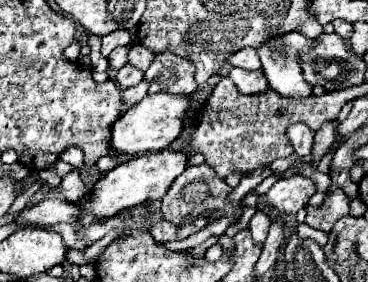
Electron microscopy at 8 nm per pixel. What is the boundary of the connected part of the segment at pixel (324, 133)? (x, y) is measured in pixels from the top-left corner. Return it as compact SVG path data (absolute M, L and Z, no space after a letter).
M326 122L324 128L320 128L316 132L316 140L314 140L314 150L312 156L316 158L316 164L320 162L320 158L328 152L328 148L332 146L332 142L336 140L336 130L334 130L334 122Z

